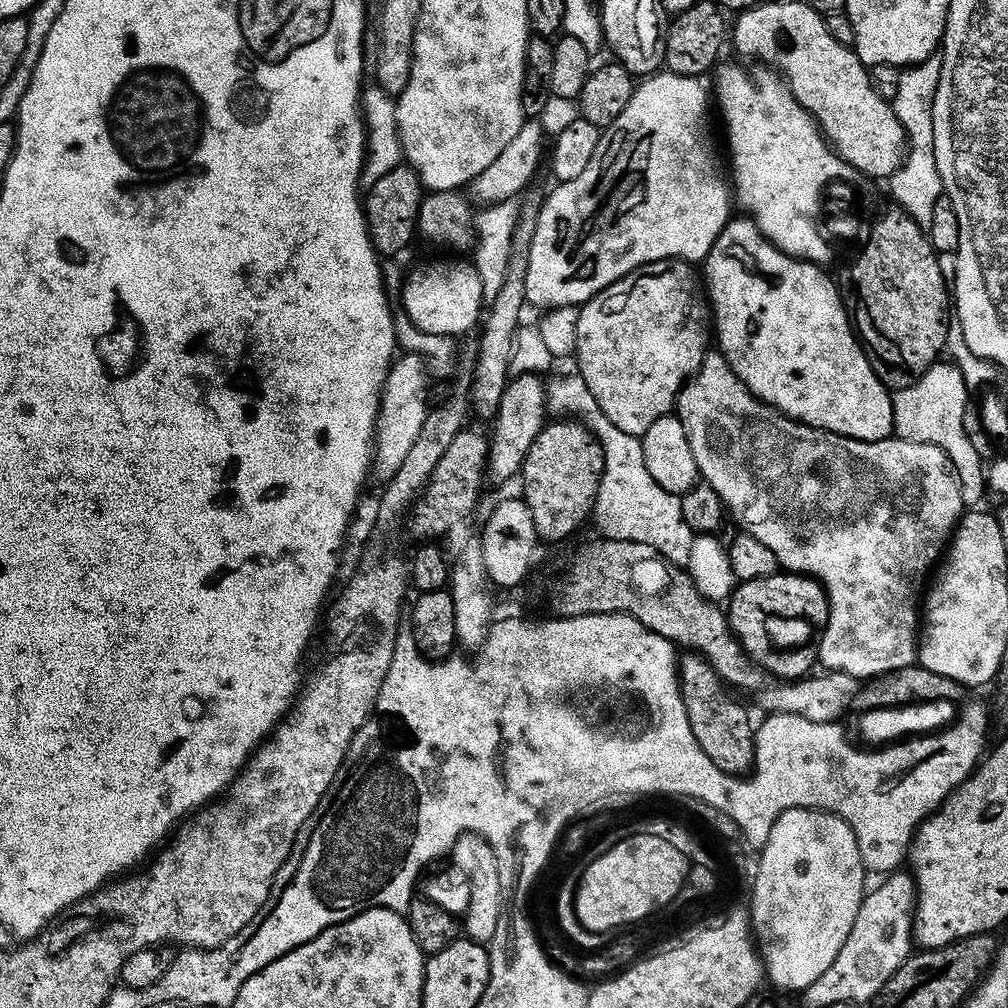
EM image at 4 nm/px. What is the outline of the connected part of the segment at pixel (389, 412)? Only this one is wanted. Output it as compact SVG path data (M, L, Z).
M407 352L393 359L388 376L384 379L384 391L380 394L380 409L376 411L376 430L370 472L380 482L394 478L398 468L406 459L406 454L414 446L418 432L426 421L430 409L428 402L428 376L424 373L426 360L418 352Z

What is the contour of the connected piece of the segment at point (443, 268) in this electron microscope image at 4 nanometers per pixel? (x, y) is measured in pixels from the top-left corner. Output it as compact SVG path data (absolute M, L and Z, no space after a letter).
M464 258L452 259L456 260L424 264L412 273L409 271L403 281L402 307L414 326L426 334L456 338L463 332L470 331L472 327L475 329L481 319L482 309L486 304L482 278L478 278L478 270L469 261L467 264Z

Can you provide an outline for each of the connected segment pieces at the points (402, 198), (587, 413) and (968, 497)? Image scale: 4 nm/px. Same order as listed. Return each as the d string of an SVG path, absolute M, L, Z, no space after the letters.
M401 164L377 177L372 189L363 197L364 218L368 221L368 237L381 257L395 257L412 240L417 231L422 199L422 185L413 168Z
M578 374L549 383L547 390L549 413L579 420L592 431L604 451L604 473L600 479L600 489L596 492L594 509L594 524L596 520L600 527L599 535L608 540L636 541L650 546L667 562L687 567L695 533L682 516L680 497L662 490L654 478L648 476L640 449L641 437L618 430L618 426L614 426L614 422L602 414L602 406L594 402L590 386L586 386Z
M940 360L932 364L909 387L899 388L892 395L893 433L897 439L924 441L938 445L950 458L959 478L959 490L965 506L974 506L984 486L981 461L972 447L963 424L965 410L970 404L970 389L964 375L955 364Z

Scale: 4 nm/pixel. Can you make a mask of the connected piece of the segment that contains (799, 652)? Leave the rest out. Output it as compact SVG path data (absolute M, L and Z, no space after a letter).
M780 570L772 576L737 583L727 601L726 615L732 634L740 643L744 655L757 668L763 668L769 677L780 676L776 678L792 682L797 678L807 677L815 669L812 667L817 667L820 643L824 637L824 628L828 625L828 595L824 593L824 585L819 580L814 580L811 576Z

